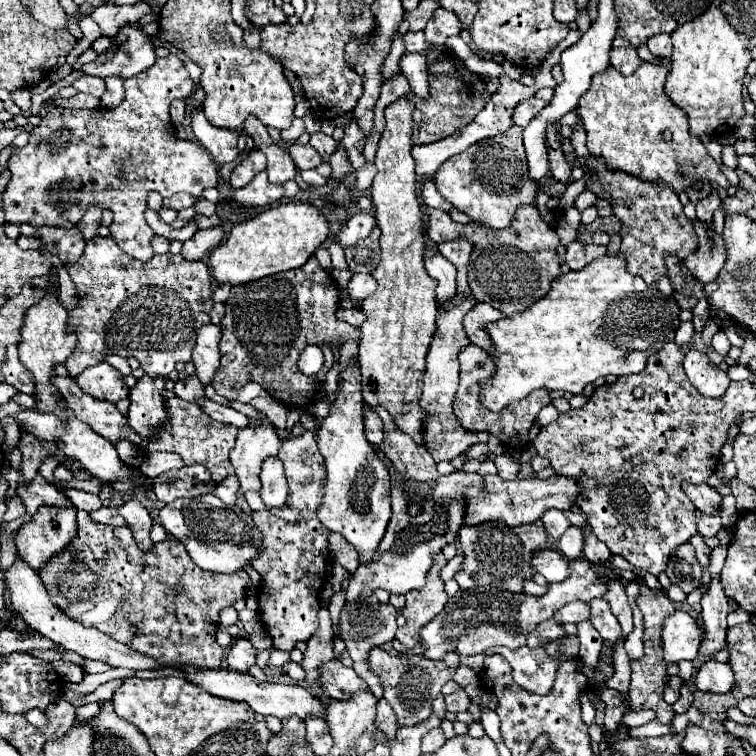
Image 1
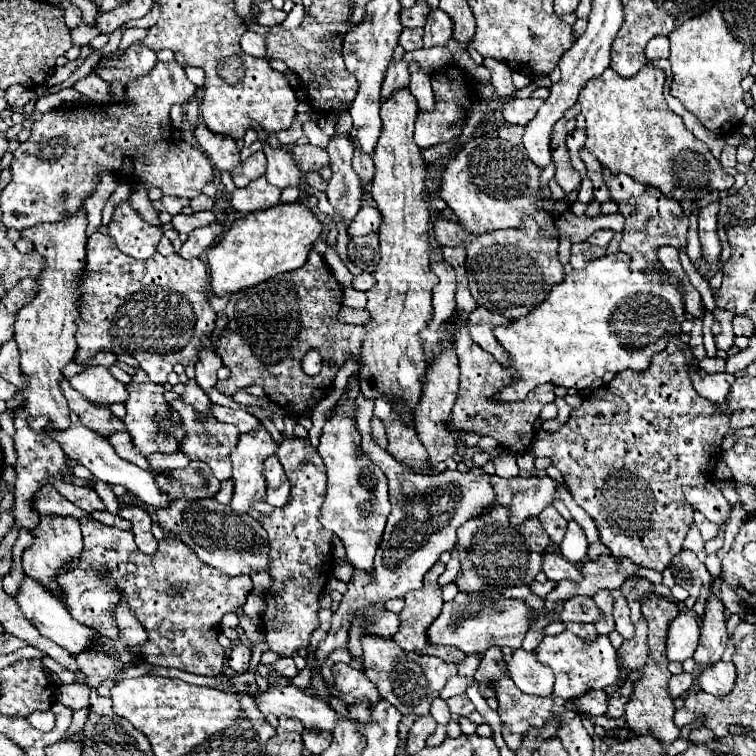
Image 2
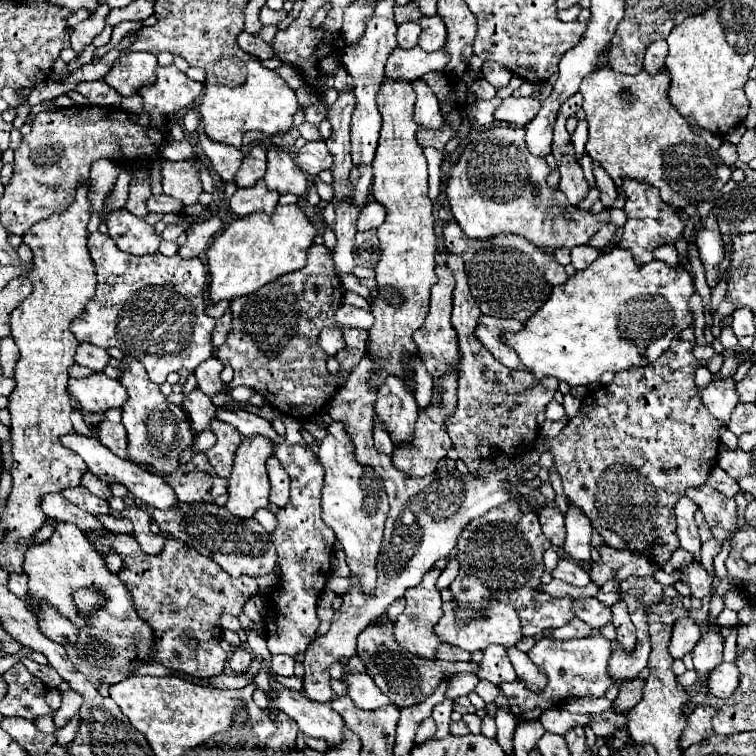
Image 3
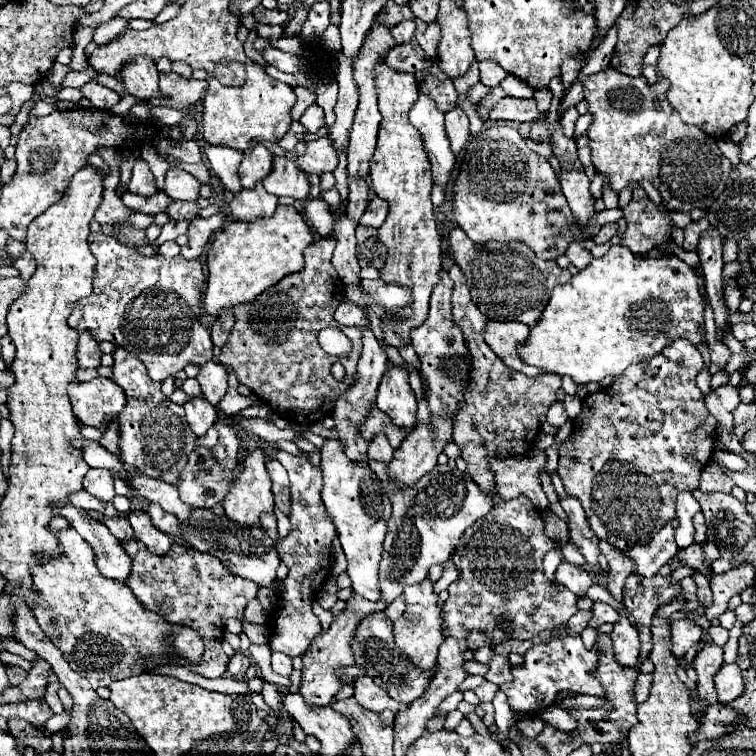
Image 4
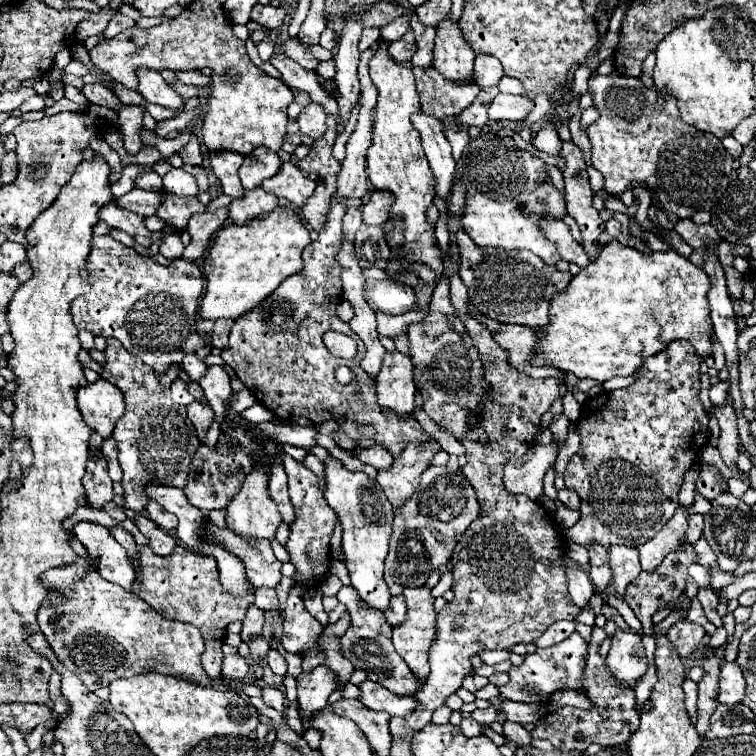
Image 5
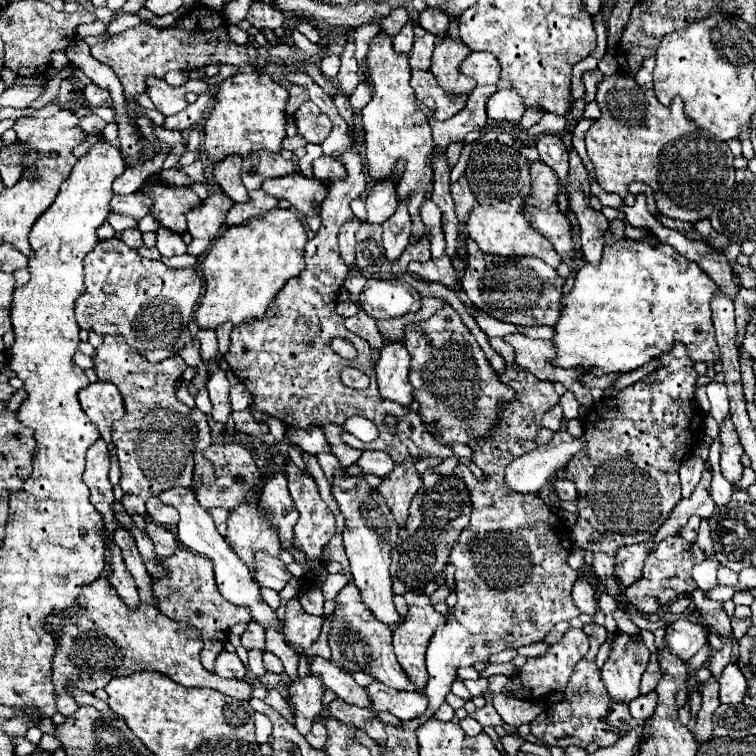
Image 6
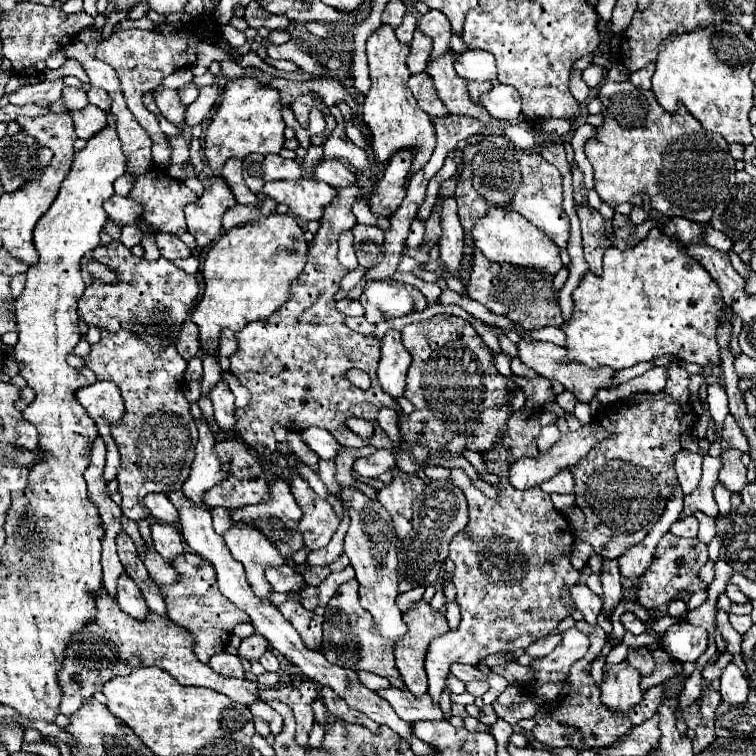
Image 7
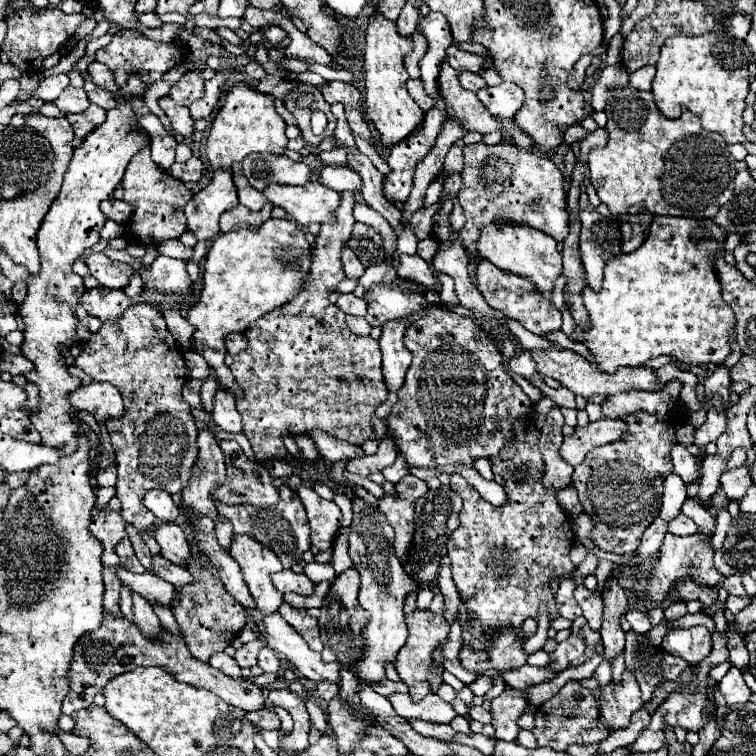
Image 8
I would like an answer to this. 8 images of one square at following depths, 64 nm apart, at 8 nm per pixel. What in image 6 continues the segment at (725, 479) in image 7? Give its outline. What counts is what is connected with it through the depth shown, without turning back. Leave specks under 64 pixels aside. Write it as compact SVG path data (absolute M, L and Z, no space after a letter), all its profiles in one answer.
M728 414L724 424L720 426L720 466L722 466L722 474L728 482L736 482L742 478L742 470L744 470L740 464L742 454L744 454L742 444L736 436L734 424Z

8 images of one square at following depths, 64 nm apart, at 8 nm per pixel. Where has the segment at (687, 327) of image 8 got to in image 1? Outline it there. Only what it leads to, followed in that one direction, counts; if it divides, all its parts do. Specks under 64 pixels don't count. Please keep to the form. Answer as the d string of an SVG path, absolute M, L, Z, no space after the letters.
M602 256L578 272L560 274L552 280L550 292L536 304L484 326L494 346L488 354L496 368L490 378L480 382L480 404L492 412L500 412L510 402L522 400L540 388L582 394L584 386L600 376L638 374L644 370L650 354L656 354L666 340L674 340L674 330L680 324L678 314L680 306L676 300L666 298L640 276L632 276L626 270L626 260L620 260L620 256Z

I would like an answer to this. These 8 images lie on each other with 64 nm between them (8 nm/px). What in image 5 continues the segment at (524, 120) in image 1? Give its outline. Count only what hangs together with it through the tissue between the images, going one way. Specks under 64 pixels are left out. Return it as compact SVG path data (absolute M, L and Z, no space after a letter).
M498 94L490 108L488 116L490 120L516 120L522 122L526 116L532 112L534 102L528 100L526 96L514 96L514 94Z

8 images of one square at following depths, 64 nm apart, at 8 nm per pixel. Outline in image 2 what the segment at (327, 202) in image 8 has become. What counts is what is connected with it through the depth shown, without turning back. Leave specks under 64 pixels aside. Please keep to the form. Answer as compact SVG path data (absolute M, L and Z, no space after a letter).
M252 124L252 130L258 132L258 140L264 142L264 154L268 158L268 168L266 168L266 178L270 184L278 186L278 188L286 188L286 186L300 186L302 184L302 172L298 170L296 162L292 160L292 156L288 154L286 148L272 148L266 140L268 134L264 130L260 130L258 124Z

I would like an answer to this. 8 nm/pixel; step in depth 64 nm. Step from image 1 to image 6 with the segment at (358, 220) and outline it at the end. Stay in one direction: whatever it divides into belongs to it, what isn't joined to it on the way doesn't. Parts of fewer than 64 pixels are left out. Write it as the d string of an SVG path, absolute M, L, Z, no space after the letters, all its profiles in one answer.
M394 180L376 182L366 196L366 222L368 224L382 224L386 222L398 208L398 194Z

